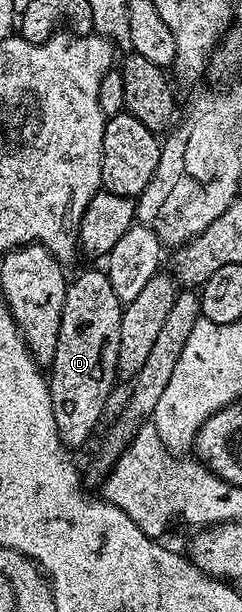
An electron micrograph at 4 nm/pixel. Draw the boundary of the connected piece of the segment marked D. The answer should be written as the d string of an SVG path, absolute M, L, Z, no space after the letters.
M104 270L85 271L68 282L61 313L61 326L57 335L57 347L54 348L54 359L49 366L48 378L50 401L53 403L58 435L68 450L76 451L75 449L83 446L106 412L107 401L117 383L115 377L118 378L119 375L122 314L123 303L113 293L113 285Z

